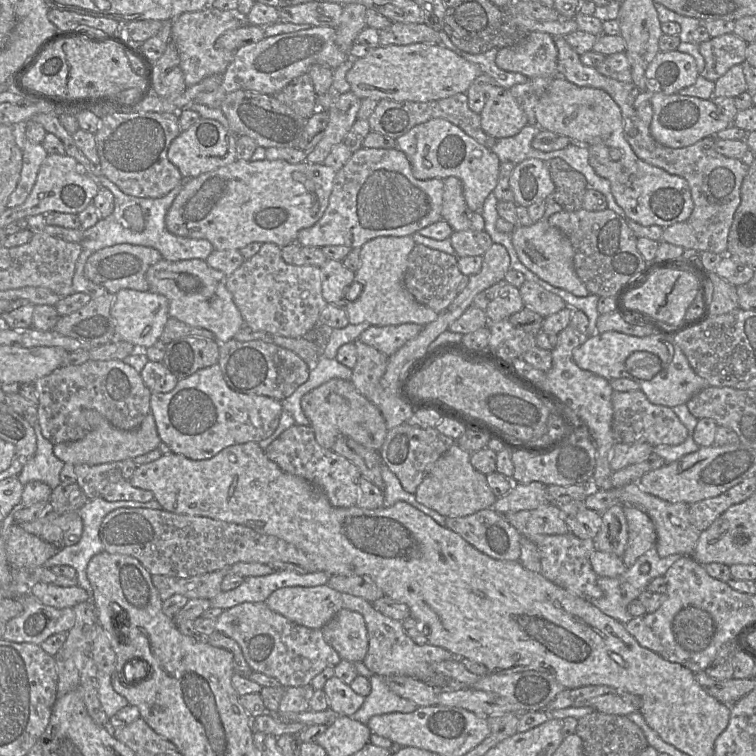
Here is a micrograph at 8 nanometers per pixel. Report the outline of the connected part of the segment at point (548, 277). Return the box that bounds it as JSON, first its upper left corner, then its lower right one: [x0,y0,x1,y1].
[512,218,590,297]

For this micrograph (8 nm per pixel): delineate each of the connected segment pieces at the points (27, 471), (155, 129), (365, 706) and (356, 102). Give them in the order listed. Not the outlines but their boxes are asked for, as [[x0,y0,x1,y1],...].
[[17,423,65,489],[95,112,182,198],[351,674,418,725],[306,92,361,163]]

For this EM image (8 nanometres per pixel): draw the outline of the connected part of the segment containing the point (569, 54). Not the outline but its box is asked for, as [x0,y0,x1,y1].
[553,36,748,255]

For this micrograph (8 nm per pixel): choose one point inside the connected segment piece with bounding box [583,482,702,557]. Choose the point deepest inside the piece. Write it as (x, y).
(676, 534)

